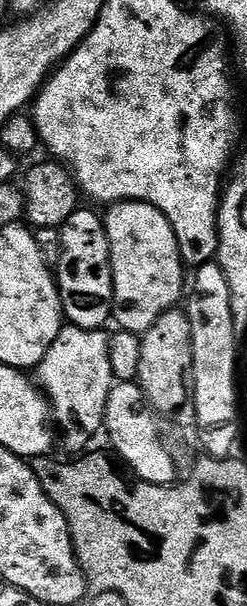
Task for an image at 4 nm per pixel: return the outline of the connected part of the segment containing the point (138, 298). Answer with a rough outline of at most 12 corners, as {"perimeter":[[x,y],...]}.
{"perimeter":[[148,202],[103,215],[115,325],[143,335],[186,290],[170,220]]}

